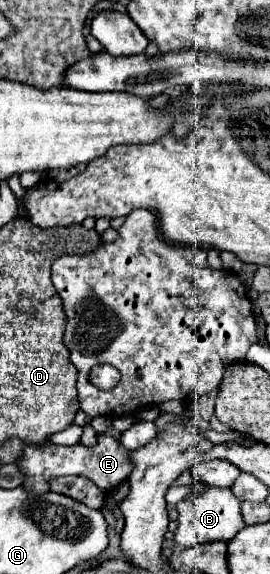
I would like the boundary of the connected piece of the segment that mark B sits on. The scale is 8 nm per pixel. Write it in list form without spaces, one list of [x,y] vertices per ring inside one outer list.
[[[206,487],[206,491],[192,493],[190,497],[182,499],[176,505],[176,509],[178,509],[178,527],[174,533],[174,541],[180,547],[194,547],[212,541],[228,541],[240,529],[244,529],[244,519],[240,515],[240,501],[234,497],[230,489]]]

